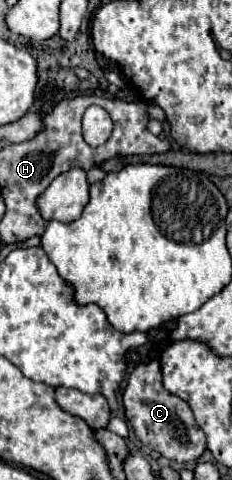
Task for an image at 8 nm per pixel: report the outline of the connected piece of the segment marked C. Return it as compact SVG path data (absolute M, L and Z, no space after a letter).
M151 361L135 367L135 371L127 379L127 387L123 393L123 407L135 435L145 445L159 451L163 457L185 463L185 461L199 459L201 453L205 451L205 433L197 425L189 405L177 395L165 391L161 383L159 361Z

